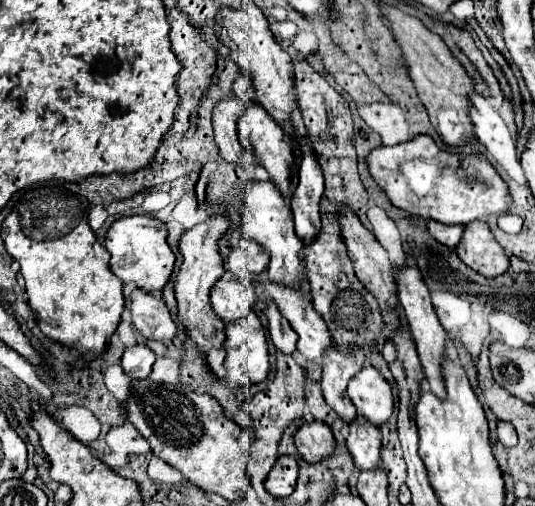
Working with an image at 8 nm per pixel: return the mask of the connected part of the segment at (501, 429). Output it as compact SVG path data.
M498 421L498 441L506 447L514 447L518 443L518 437L516 437L516 429L512 423L504 423L504 421Z

